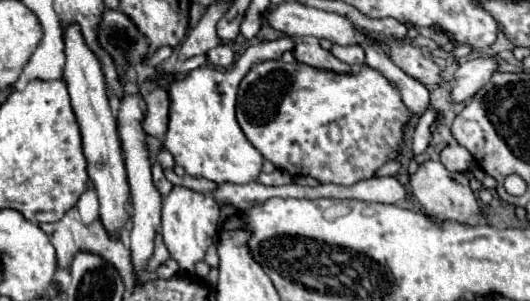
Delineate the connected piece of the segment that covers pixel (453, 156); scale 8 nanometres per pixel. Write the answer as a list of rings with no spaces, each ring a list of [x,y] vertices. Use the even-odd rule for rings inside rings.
[[[458,143],[446,145],[446,147],[442,149],[442,153],[440,153],[440,161],[442,161],[442,165],[444,165],[448,171],[462,171],[462,173],[466,173],[466,171],[472,171],[472,169],[476,167],[476,161],[474,161],[474,157],[470,155],[470,151],[464,149],[464,147],[458,145]]]

